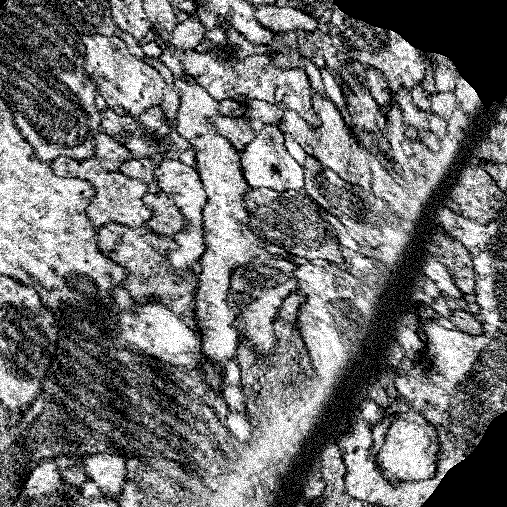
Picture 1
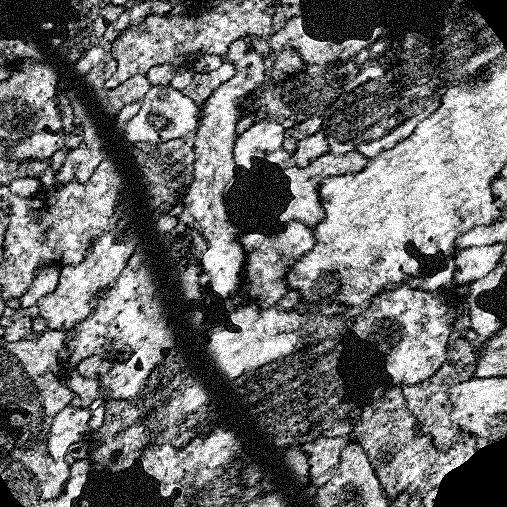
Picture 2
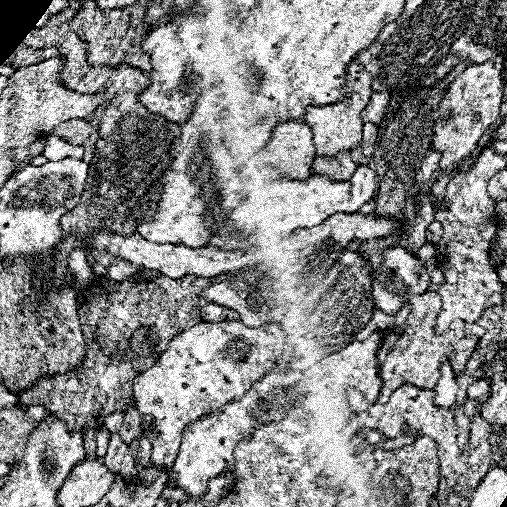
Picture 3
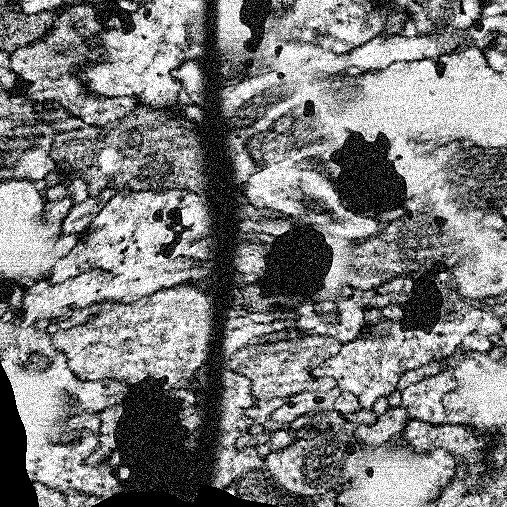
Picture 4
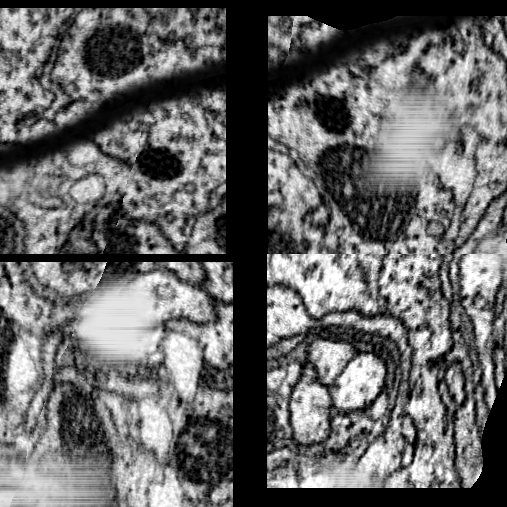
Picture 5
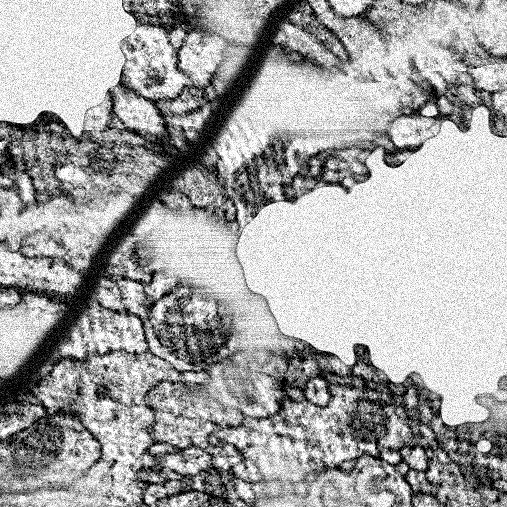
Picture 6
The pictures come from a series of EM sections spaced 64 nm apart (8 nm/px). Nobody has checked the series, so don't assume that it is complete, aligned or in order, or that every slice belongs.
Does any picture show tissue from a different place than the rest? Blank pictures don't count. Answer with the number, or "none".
5

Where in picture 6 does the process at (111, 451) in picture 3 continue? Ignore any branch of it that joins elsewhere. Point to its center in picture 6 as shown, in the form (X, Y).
(9, 201)

